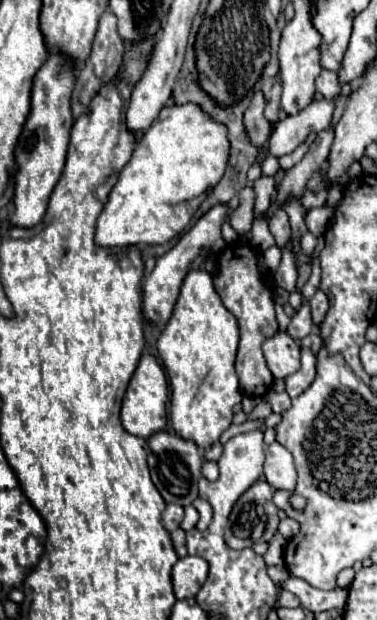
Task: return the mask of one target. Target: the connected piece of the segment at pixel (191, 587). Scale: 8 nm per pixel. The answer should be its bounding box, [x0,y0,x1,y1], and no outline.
[172,556,208,600]

